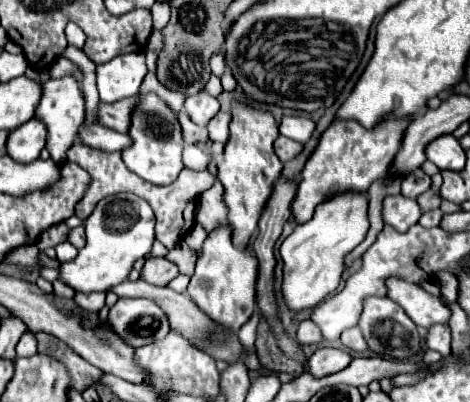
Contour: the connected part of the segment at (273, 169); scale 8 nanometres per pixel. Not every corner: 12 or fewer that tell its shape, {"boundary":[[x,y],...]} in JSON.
{"boundary":[[232,106],[218,178],[248,248],[282,174],[270,112]]}

